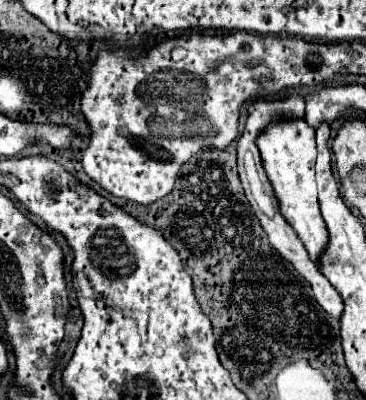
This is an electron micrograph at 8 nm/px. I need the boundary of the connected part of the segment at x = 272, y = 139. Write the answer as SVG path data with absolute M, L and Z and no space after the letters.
M305 119L271 123L263 135L257 139L257 147L261 151L265 173L273 185L275 199L279 203L281 215L295 229L299 239L303 241L309 257L321 271L321 255L327 249L327 227L319 211L317 203L317 185L315 185L315 131L307 127Z

